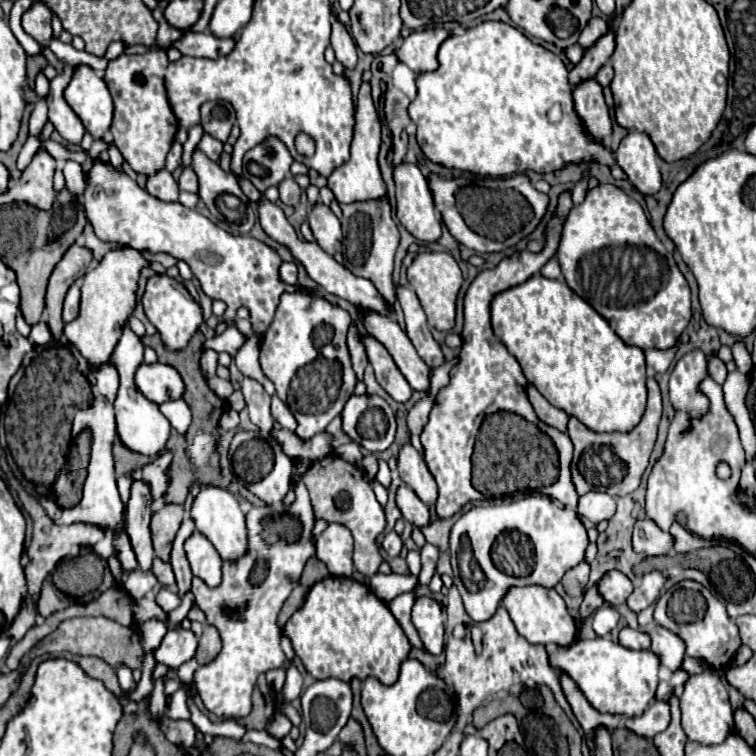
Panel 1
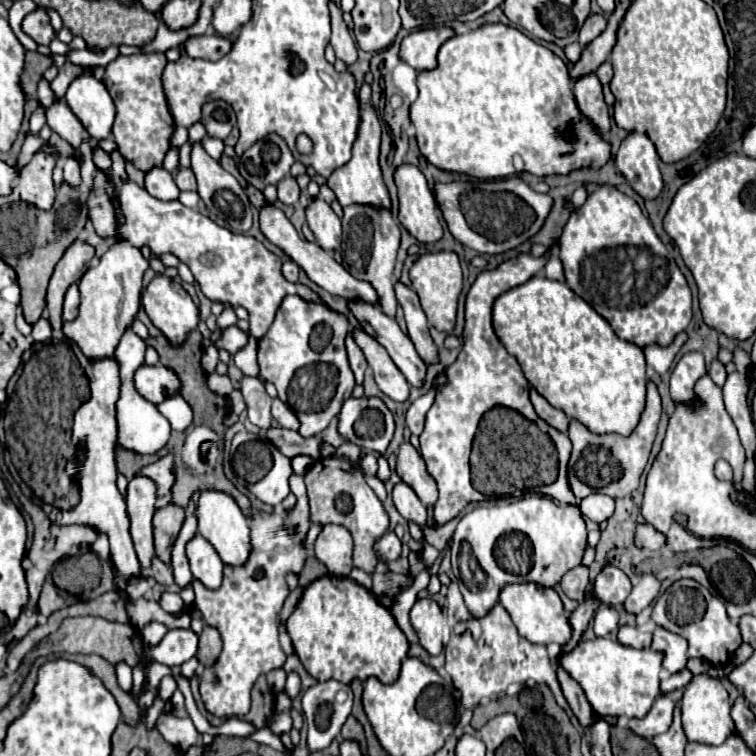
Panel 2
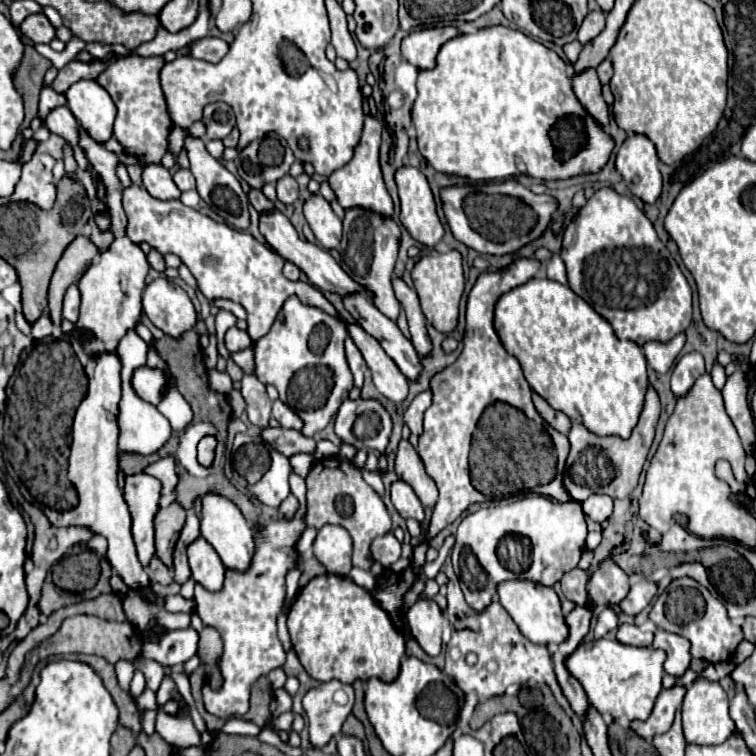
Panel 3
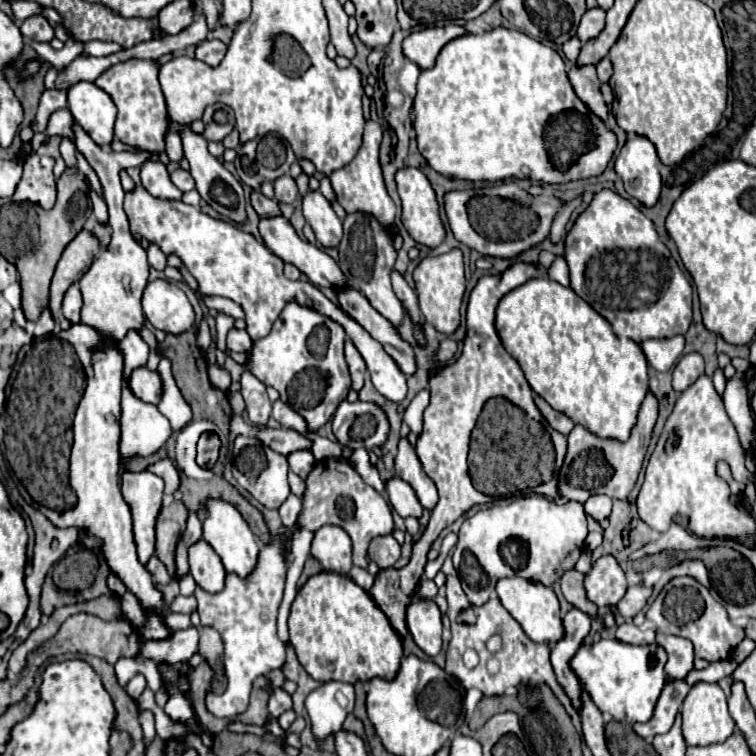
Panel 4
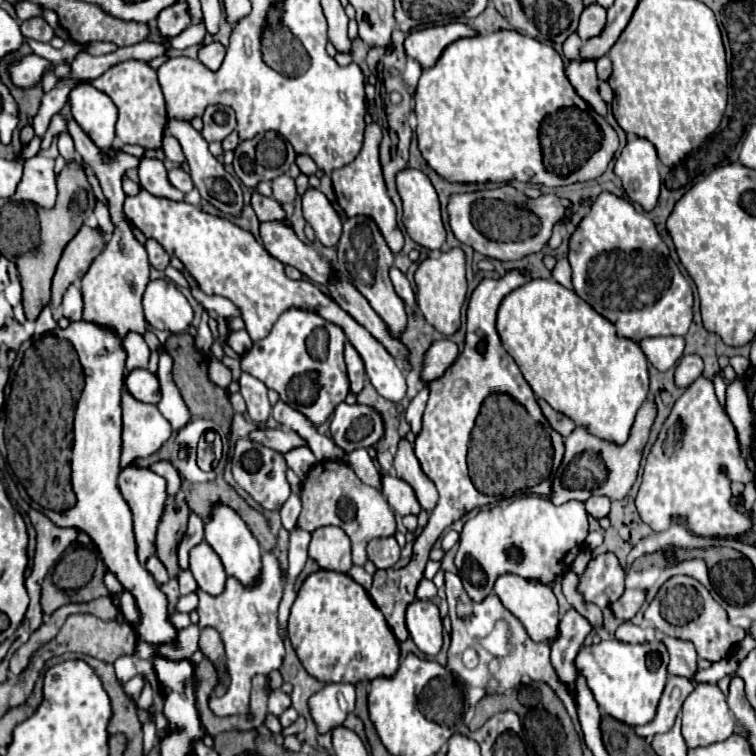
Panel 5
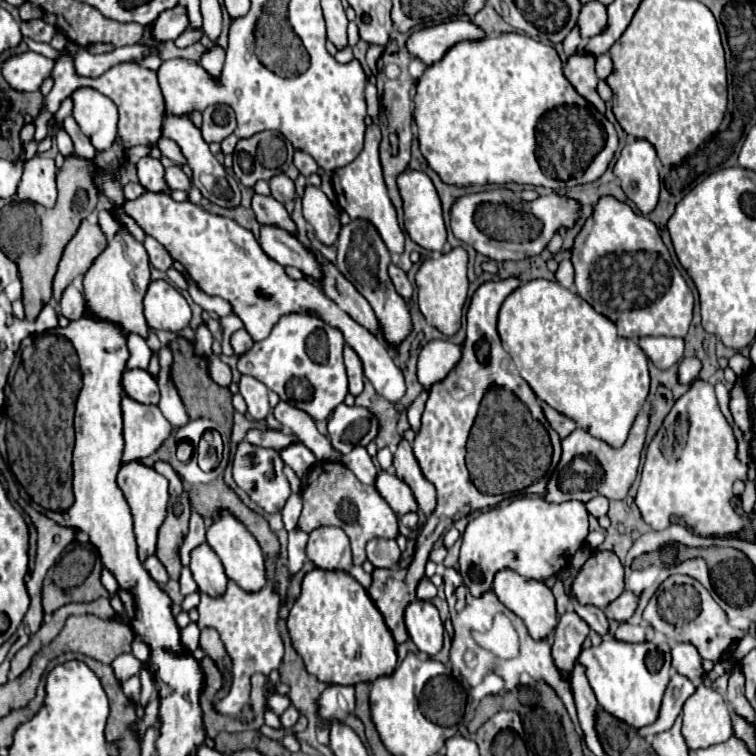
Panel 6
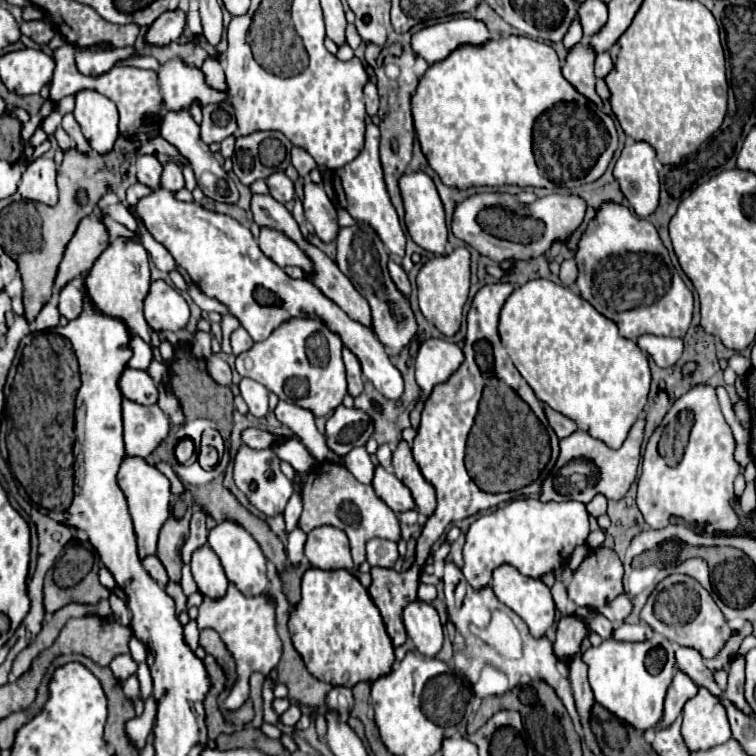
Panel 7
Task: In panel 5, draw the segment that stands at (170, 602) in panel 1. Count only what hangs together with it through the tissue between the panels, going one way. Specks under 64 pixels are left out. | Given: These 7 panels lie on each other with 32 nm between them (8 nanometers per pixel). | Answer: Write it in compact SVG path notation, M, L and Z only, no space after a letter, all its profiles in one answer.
M188 594L188 596L182 596L182 598L178 600L176 608L178 608L180 612L192 612L192 610L196 608L196 604L198 604L198 596L196 596L196 594Z

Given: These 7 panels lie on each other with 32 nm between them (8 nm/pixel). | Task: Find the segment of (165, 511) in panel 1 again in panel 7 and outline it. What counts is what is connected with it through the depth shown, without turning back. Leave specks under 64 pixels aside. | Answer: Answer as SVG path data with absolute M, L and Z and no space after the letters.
M190 504L188 512L184 514L182 520L176 520L174 516L168 518L168 522L160 530L160 540L158 540L158 552L156 556L164 564L168 578L172 582L180 582L180 570L182 570L182 560L180 560L180 548L184 546L184 540L188 538L188 524L190 524Z

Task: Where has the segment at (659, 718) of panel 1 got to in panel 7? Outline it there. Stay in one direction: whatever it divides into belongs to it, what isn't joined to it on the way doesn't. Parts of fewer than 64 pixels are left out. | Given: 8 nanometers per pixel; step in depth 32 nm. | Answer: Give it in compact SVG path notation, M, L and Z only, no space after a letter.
M676 668L674 670L674 680L672 680L672 684L668 688L668 694L666 694L666 700L664 700L664 718L660 722L660 728L672 724L678 718L678 714L682 712L684 704L692 696L696 696L696 692L698 692L698 686L692 680L688 680L688 676L684 676L684 672L680 672Z

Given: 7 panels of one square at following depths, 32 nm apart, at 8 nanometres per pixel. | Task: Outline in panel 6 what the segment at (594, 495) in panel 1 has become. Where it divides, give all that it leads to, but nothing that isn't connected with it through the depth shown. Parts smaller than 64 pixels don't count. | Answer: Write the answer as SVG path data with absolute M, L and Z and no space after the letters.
M594 496L590 502L586 502L586 510L594 516L600 518L608 512L608 498L606 496Z

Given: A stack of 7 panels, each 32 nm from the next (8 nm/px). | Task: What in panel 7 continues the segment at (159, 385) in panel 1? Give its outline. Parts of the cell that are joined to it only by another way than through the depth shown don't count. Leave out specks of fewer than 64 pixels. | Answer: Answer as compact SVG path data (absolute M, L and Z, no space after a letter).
M126 368L120 378L120 392L124 398L136 402L136 404L156 404L158 390L148 372L144 370L132 370Z

